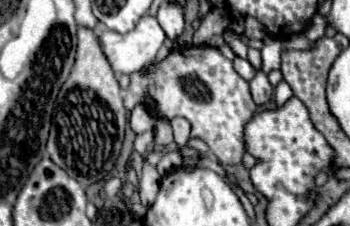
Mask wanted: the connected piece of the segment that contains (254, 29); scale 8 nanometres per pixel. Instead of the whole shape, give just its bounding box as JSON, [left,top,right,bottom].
[246,17,266,39]

